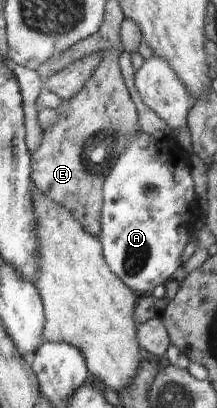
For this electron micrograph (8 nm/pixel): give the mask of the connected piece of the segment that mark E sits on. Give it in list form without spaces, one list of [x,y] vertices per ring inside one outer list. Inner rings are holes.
[[[106,49],[100,53],[102,59],[84,87],[55,108],[58,121],[54,127],[43,131],[42,143],[32,155],[32,181],[36,189],[66,207],[84,231],[97,238],[103,205],[102,185],[118,155],[141,129],[136,106],[120,74],[118,58],[121,52]]]

